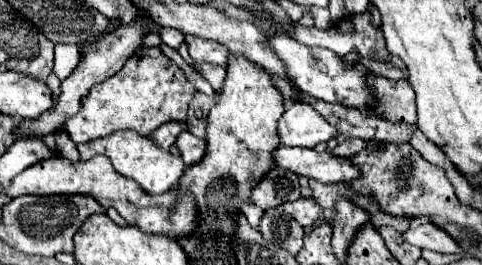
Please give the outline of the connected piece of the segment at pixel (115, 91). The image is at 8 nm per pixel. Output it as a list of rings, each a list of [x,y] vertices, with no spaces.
[[[139,48],[127,64],[111,78],[91,88],[83,98],[83,108],[65,124],[75,144],[109,136],[117,130],[135,128],[141,136],[149,136],[161,124],[187,120],[189,102],[195,96],[195,86],[185,78],[185,72],[169,60],[159,48]]]

